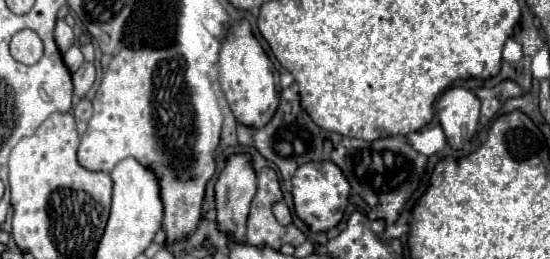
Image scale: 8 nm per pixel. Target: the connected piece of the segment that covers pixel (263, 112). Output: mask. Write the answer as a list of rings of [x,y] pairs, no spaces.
[[[245,20],[233,26],[221,44],[219,84],[235,120],[249,128],[263,128],[273,118],[279,106],[279,96],[281,96],[279,72],[275,70],[273,62],[269,60],[261,44],[253,38],[249,22]]]

